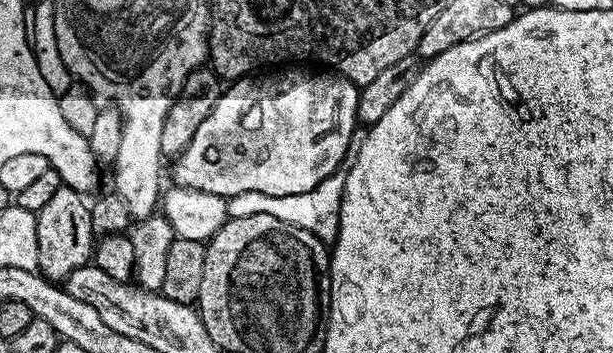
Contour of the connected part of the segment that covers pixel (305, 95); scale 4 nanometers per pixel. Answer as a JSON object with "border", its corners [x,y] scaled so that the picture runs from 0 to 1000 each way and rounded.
{"border":[[[471,190],[467,207],[452,207],[447,218],[426,218],[432,212],[408,212],[396,218],[390,229],[382,229],[362,261],[361,278],[351,292],[344,326],[325,348],[325,371],[318,371],[318,394],[312,394],[308,414],[300,433],[287,448],[282,467],[284,527],[299,535],[316,535],[318,541],[338,541],[344,552],[357,552],[369,564],[378,564],[398,547],[427,547],[437,558],[467,558],[468,552],[488,552],[507,541],[527,507],[545,499],[551,487],[556,453],[563,445],[563,431],[577,408],[576,363],[584,363],[582,340],[582,266],[584,244],[564,218],[545,212],[542,204],[530,207],[489,207],[489,193]]]}

